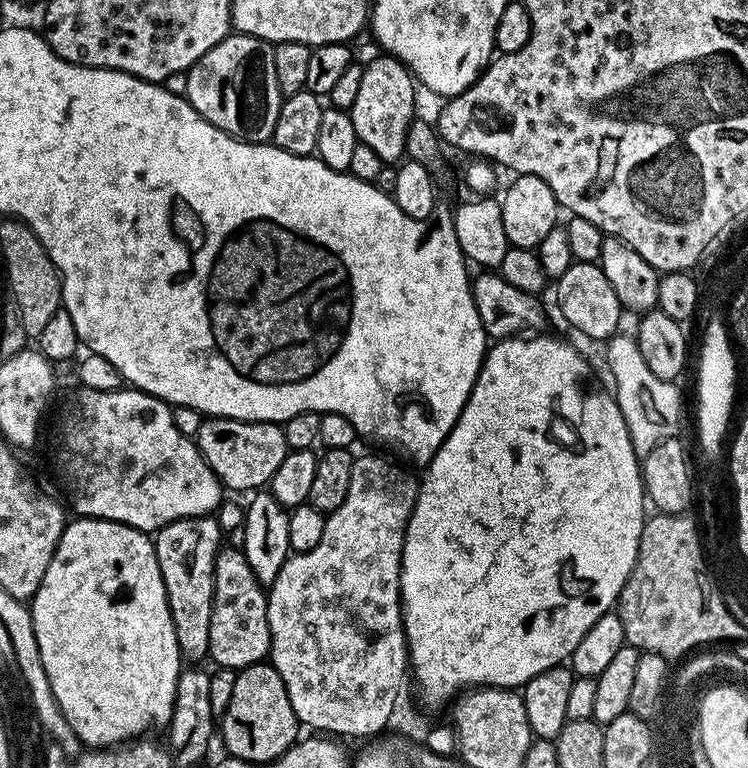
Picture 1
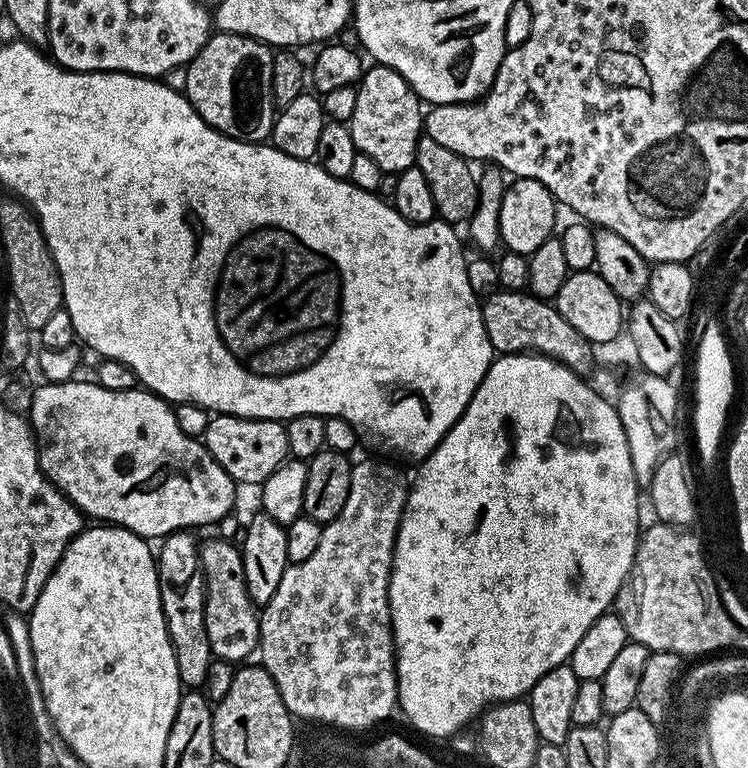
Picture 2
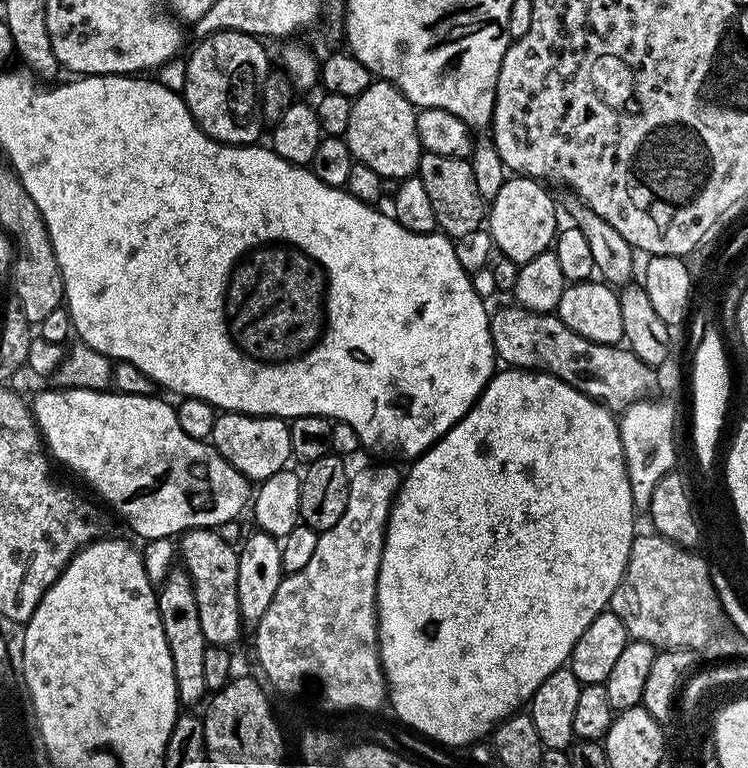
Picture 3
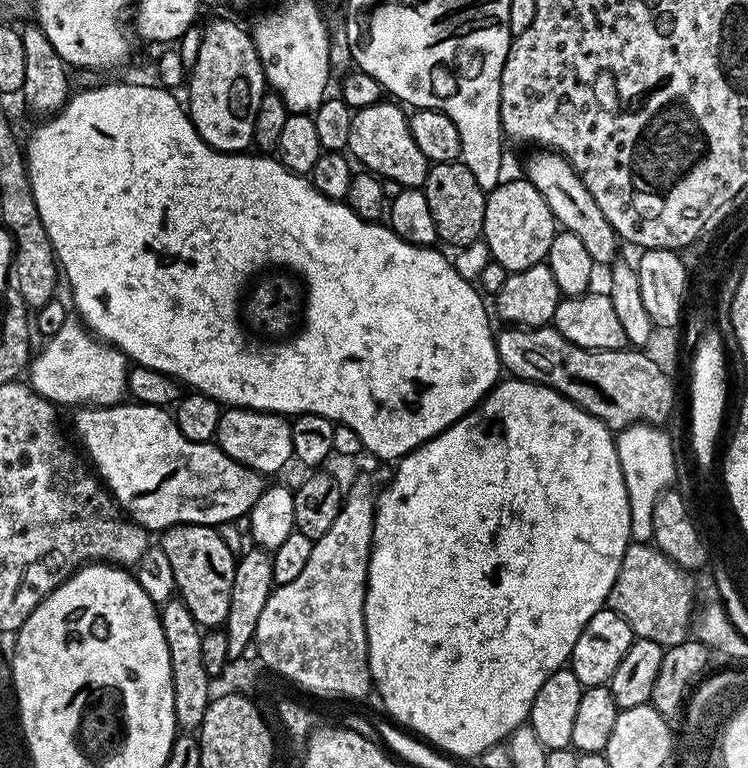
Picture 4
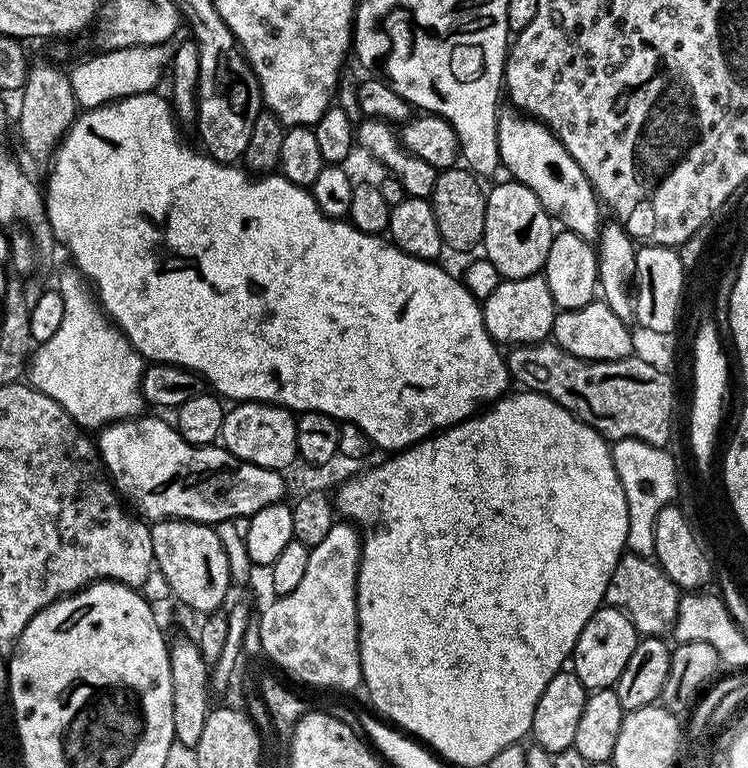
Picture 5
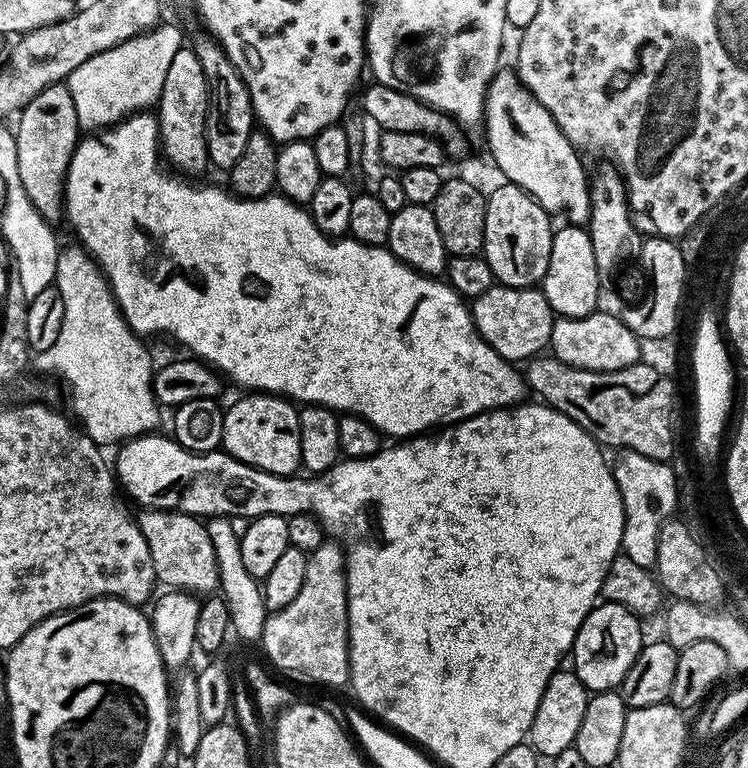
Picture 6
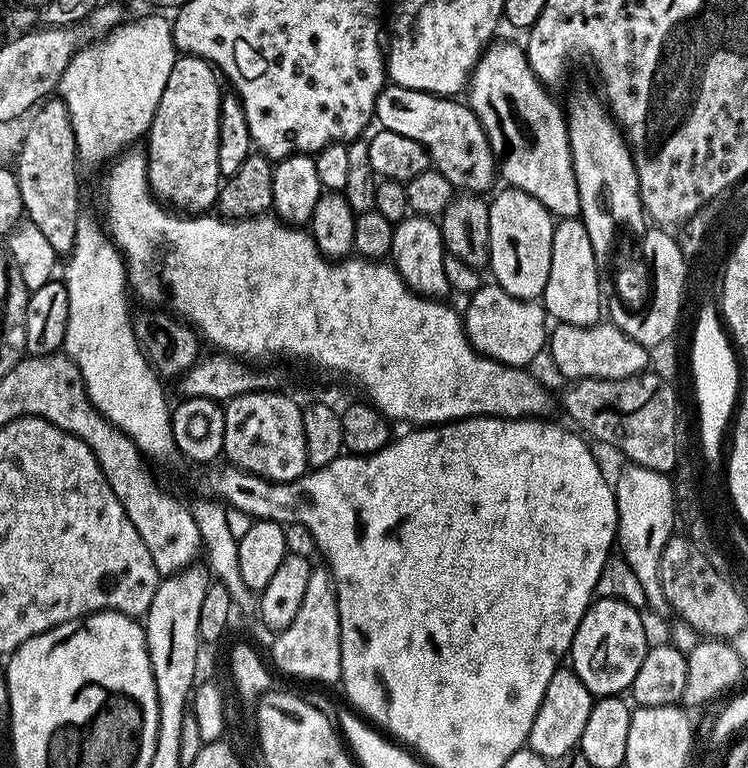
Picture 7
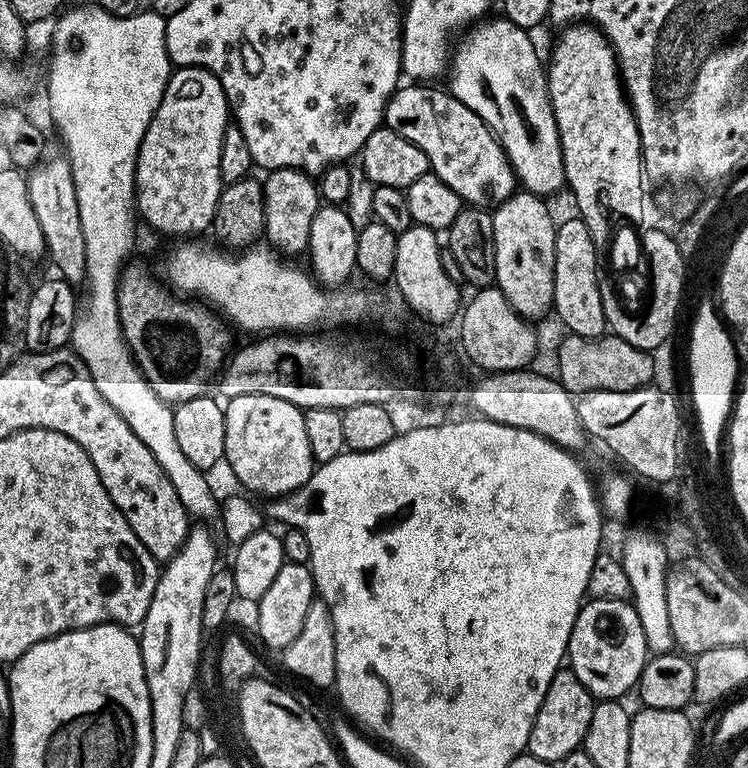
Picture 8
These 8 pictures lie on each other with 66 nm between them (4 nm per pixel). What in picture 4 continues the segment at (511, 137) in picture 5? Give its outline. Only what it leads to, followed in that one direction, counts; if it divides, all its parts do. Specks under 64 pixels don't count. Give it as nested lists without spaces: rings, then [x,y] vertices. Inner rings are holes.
[[[536,150],[533,153],[528,160],[526,178],[536,187],[538,194],[542,194],[542,198],[546,198],[546,206],[550,206],[557,225],[563,231],[573,232],[578,234],[578,238],[582,238],[593,265],[611,265],[618,256],[616,253],[618,237],[616,231],[610,226],[610,222],[606,222],[602,210],[598,210],[598,202],[594,202],[590,190],[586,190],[586,186],[582,182],[582,178],[578,178],[572,165],[559,152]]]

